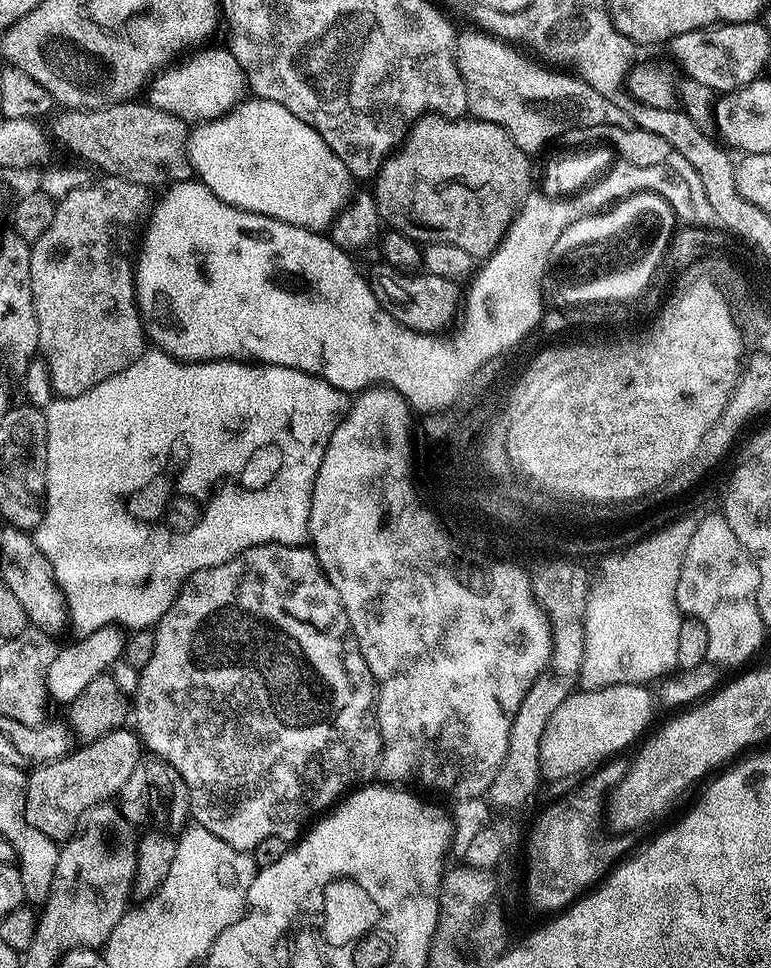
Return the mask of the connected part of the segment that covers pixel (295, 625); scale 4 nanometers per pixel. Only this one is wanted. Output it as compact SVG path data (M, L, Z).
M259 544L253 548L247 548L242 554L238 554L234 558L230 558L230 562L222 562L222 566L214 566L213 568L196 572L180 589L175 602L170 606L170 610L166 610L163 618L155 624L154 631L157 636L154 654L151 655L150 662L147 663L146 667L138 672L140 681L136 684L136 700L134 696L130 704L130 712L134 717L134 724L136 720L134 731L140 737L143 747L151 755L160 757L170 766L174 766L174 770L178 770L178 774L188 787L188 807L191 819L199 827L210 830L210 834L222 838L222 842L234 846L240 852L251 853L253 848L258 846L258 842L265 841L269 837L282 838L292 842L309 827L313 818L327 813L345 794L375 781L372 780L374 778L377 779L380 771L380 727L376 725L376 680L370 674L370 666L366 666L366 658L362 658L360 648L356 645L356 637L352 635L352 627L346 618L346 610L342 606L342 598L338 598L338 590L334 590L334 586L330 586L330 582L318 562L315 551L311 547L298 544Z

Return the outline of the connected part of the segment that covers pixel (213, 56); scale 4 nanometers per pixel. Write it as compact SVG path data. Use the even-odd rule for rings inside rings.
M208 46L193 51L189 55L193 55L189 60L181 59L165 67L147 85L147 103L158 110L166 110L174 114L178 119L192 126L227 116L237 104L241 103L246 96L246 81L242 66L238 64L238 58L227 47L206 47Z

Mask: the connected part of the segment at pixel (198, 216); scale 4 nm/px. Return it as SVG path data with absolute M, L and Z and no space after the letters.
M181 182L173 184L160 200L156 209L150 212L146 224L146 235L142 240L140 264L135 265L136 298L140 306L140 315L146 323L147 337L157 349L176 360L185 362L248 362L256 361L267 366L277 364L283 368L293 368L311 376L322 378L330 386L349 394L359 394L371 387L372 383L364 380L364 300L372 300L378 295L377 289L368 285L368 280L356 269L351 255L339 248L327 235L311 232L309 228L299 228L273 216L263 216L250 210L242 210L222 202L199 182Z

